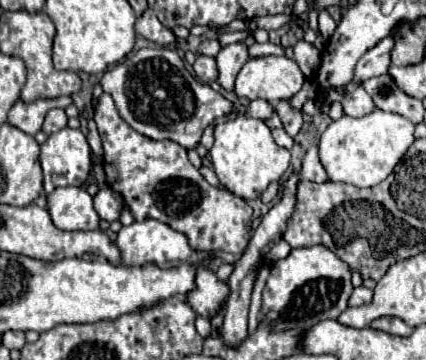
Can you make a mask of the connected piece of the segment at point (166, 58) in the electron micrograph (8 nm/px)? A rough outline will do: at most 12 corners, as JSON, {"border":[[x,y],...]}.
{"border":[[167,47],[105,71],[119,115],[195,149],[235,105]]}

